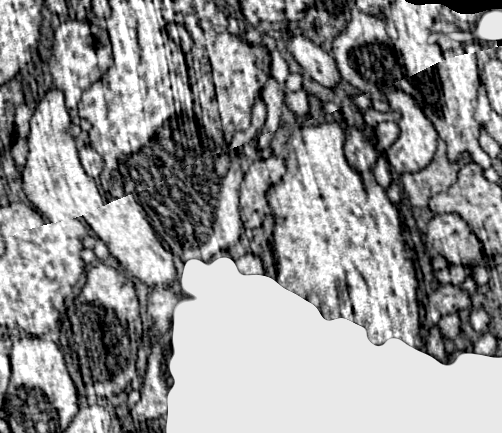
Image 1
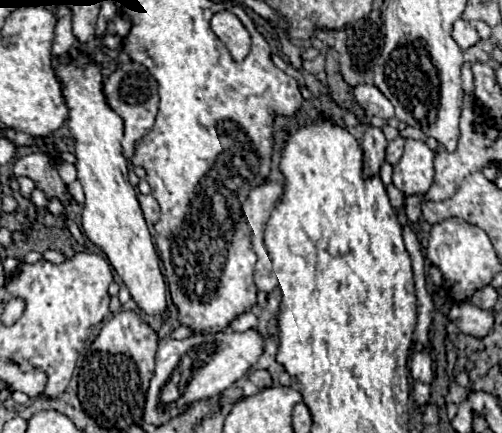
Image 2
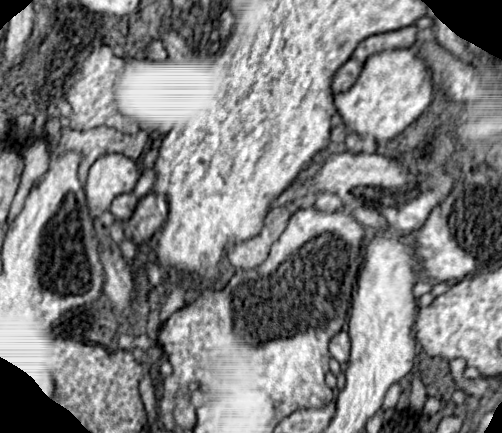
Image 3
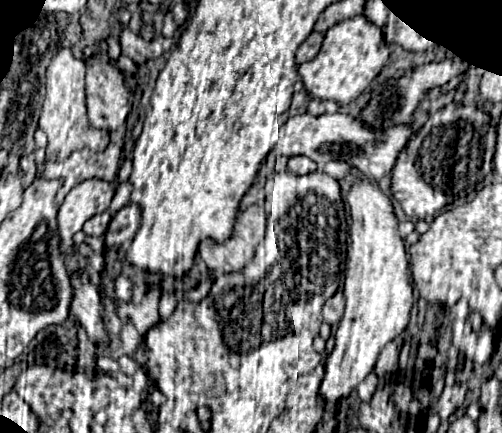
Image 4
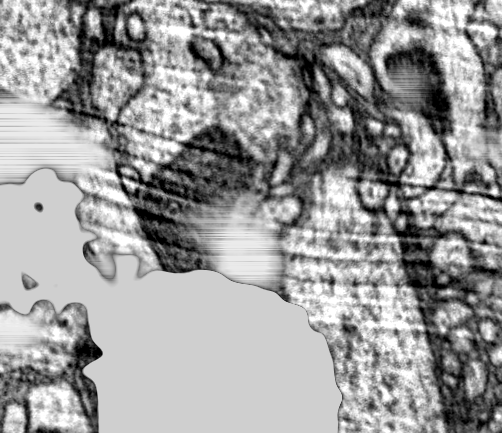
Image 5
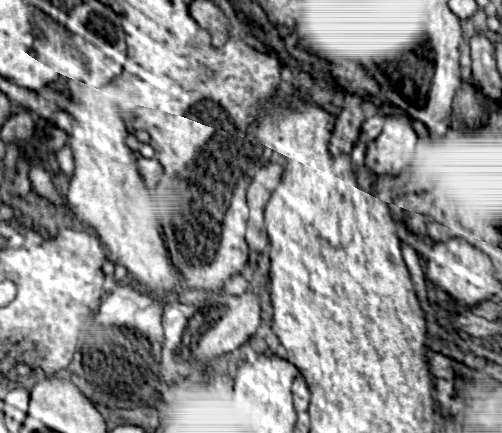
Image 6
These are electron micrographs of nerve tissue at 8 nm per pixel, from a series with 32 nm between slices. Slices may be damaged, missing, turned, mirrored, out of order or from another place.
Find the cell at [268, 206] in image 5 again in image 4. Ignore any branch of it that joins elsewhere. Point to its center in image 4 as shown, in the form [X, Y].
[227, 256]

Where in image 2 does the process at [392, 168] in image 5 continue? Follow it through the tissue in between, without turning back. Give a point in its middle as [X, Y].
[395, 148]

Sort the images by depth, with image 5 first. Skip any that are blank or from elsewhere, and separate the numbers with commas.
5, 1, 4, 3, 6, 2

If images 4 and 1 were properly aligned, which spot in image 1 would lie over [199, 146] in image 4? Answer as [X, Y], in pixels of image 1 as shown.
[336, 246]

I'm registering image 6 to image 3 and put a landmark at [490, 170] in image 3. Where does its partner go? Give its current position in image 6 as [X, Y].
[144, 404]

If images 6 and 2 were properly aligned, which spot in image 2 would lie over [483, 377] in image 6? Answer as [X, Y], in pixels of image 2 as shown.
[459, 382]

